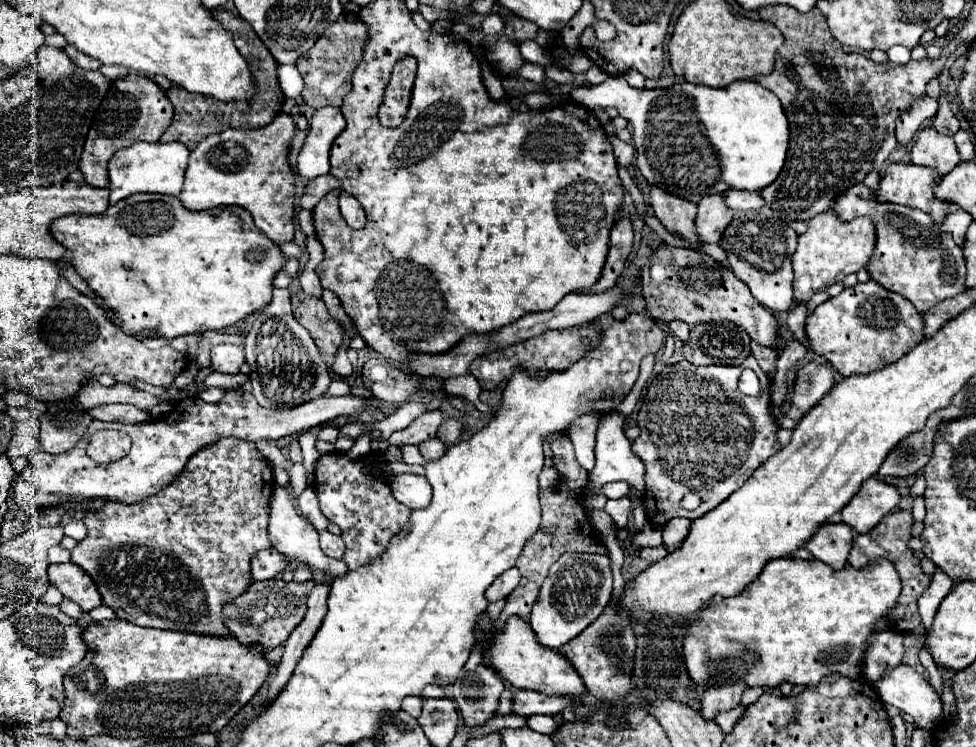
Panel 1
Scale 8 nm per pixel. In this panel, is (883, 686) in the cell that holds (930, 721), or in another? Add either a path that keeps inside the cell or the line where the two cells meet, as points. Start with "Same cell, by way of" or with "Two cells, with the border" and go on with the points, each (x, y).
Same cell, by way of (927, 714)

